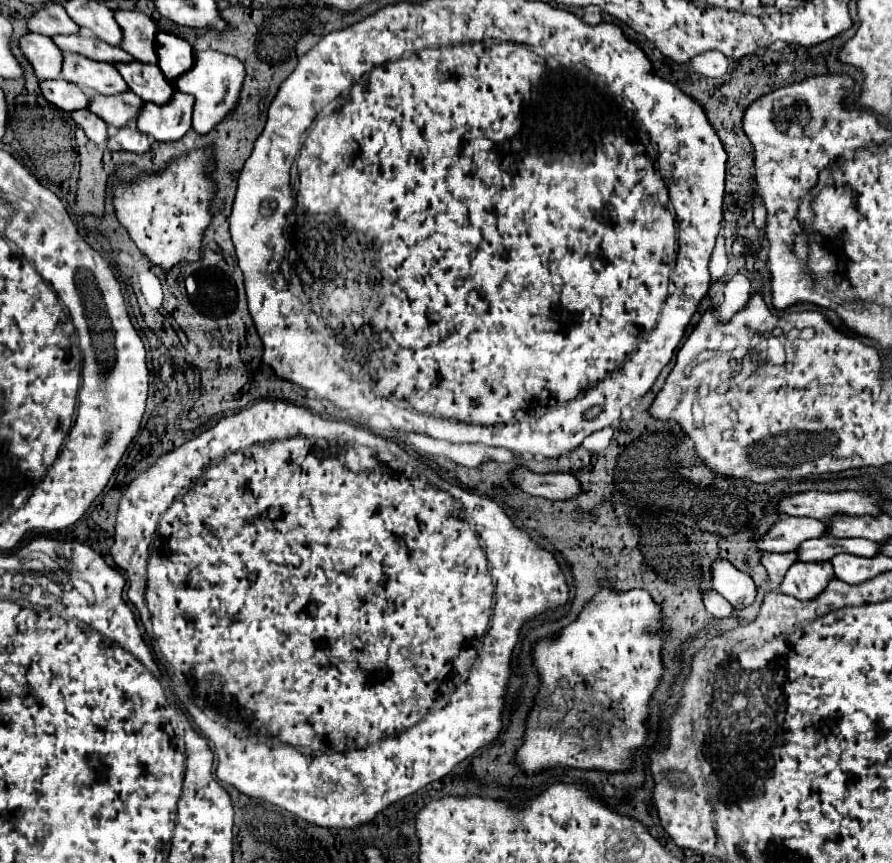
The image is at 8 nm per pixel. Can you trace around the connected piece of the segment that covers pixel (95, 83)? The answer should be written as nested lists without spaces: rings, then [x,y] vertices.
[[[71,52],[63,54],[61,78],[77,84],[87,92],[99,92],[99,94],[117,94],[125,92],[127,88],[125,80],[117,72],[117,68],[113,68],[113,64],[95,62],[81,54]]]

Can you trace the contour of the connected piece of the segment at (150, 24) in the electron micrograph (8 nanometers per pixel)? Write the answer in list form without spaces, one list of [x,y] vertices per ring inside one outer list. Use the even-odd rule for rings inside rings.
[[[117,10],[115,20],[123,32],[119,48],[131,54],[137,62],[157,64],[157,56],[153,56],[153,36],[157,34],[155,22],[143,12],[133,10]]]

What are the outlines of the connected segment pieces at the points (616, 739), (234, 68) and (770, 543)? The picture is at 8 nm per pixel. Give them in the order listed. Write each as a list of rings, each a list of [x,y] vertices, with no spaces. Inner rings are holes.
[[[603,588],[555,640],[535,644],[533,658],[547,706],[541,704],[539,713],[529,711],[526,719],[527,732],[517,752],[517,764],[527,774],[551,766],[631,768],[633,750],[647,738],[643,722],[649,698],[663,674],[663,624],[659,612],[661,608],[653,604],[653,598],[645,590],[615,594]],[[581,684],[587,692],[577,692]],[[559,688],[573,690],[573,694],[563,694],[561,702],[553,702],[551,696]]]
[[[205,50],[197,52],[191,70],[187,70],[183,76],[177,78],[175,88],[187,94],[195,96],[195,110],[193,110],[193,130],[197,134],[207,134],[215,124],[221,122],[221,116],[227,116],[233,104],[239,100],[239,90],[243,86],[245,68],[241,62],[237,62],[233,56]]]
[[[781,518],[777,520],[767,534],[755,538],[755,546],[761,552],[795,552],[797,544],[809,538],[825,536],[825,524],[813,518]]]

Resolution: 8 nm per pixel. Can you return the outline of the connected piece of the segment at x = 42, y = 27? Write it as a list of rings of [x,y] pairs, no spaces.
[[[55,2],[45,4],[39,10],[35,10],[31,14],[31,18],[27,20],[27,28],[29,28],[29,32],[37,32],[43,36],[77,34],[79,32],[79,26],[73,24],[73,20],[69,20],[63,6],[55,4]]]

